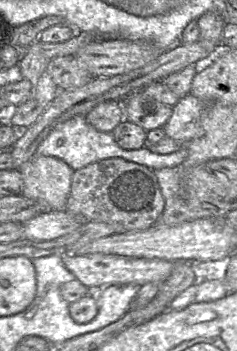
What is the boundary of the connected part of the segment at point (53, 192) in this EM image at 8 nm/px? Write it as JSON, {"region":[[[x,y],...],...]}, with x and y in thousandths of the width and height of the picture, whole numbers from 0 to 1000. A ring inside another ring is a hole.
{"region":[[[148,444],[84,481],[101,530],[89,558],[190,581],[211,601],[283,593],[312,484],[219,444]]]}

